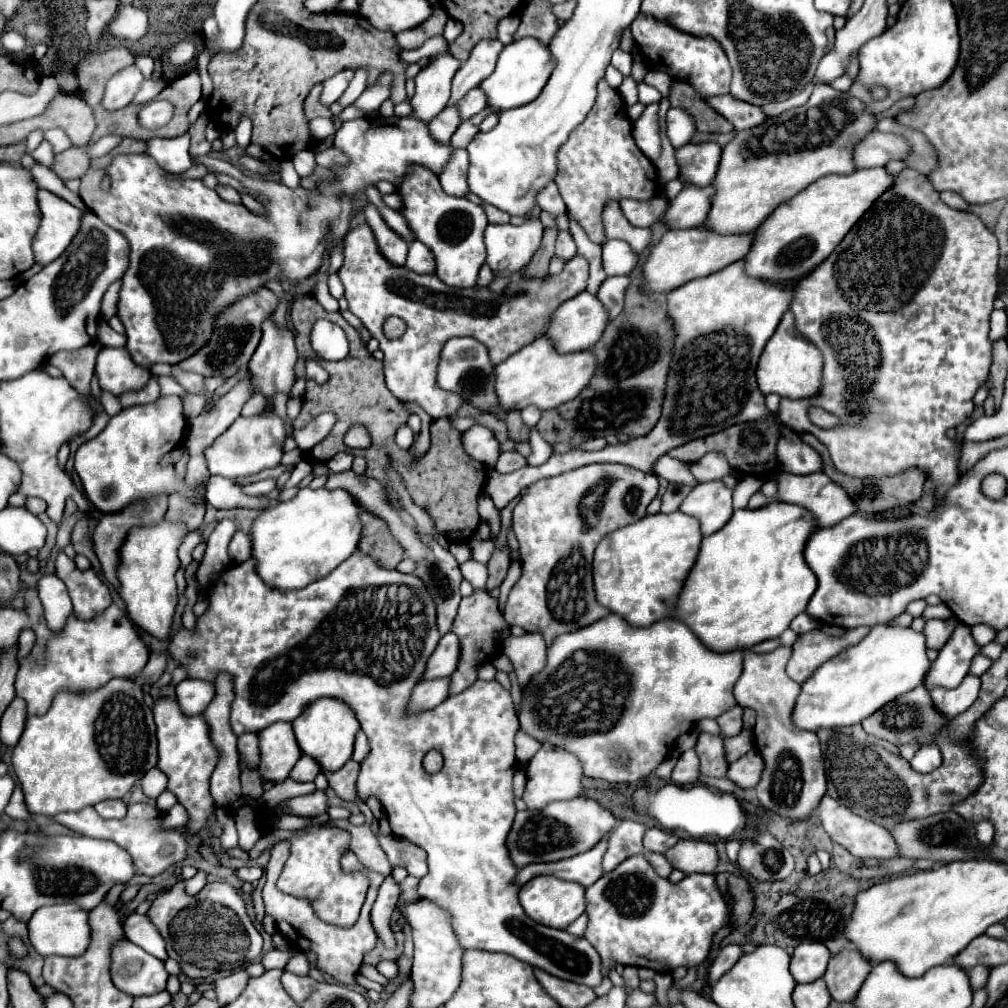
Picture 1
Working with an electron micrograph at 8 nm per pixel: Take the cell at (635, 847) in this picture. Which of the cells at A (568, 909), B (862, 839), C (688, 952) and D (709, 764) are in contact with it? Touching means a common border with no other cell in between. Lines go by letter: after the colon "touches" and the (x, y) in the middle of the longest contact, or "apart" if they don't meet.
A: apart
B: apart
C: touches (622, 862)
D: apart

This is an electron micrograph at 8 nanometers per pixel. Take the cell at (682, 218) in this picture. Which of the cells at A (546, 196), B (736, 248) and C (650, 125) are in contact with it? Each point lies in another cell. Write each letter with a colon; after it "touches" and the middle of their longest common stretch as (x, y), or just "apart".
A: apart
B: touches (684, 228)
C: apart

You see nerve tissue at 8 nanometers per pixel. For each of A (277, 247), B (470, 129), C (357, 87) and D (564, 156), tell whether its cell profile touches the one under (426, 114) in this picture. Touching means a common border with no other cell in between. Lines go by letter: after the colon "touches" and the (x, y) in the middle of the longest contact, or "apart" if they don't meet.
A: touches (418, 119)
B: apart
C: apart
D: apart

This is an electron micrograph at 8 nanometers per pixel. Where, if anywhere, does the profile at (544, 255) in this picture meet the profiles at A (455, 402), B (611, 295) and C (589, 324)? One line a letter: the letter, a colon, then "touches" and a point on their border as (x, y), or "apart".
A: touches (533, 276)
B: apart
C: apart

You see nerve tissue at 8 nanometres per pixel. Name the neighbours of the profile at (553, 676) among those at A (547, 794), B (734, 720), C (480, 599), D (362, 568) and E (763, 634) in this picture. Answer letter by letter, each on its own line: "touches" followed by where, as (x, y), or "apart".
A: touches (568, 753)
B: touches (726, 710)
C: apart
D: touches (517, 719)
E: touches (699, 640)

